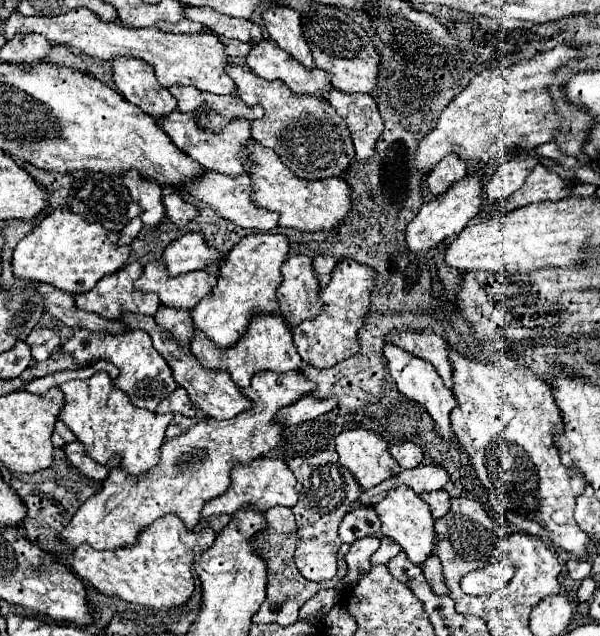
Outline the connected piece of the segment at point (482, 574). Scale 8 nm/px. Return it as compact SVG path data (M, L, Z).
M500 561L500 563L468 573L460 585L462 585L462 591L468 595L484 595L504 587L508 579L512 579L512 575L514 575L514 565L510 561L506 563Z

